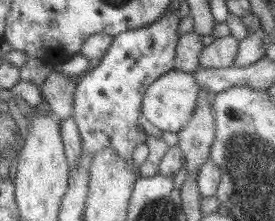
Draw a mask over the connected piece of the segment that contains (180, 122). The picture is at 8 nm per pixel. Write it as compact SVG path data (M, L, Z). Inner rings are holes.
M173 69L161 75L146 89L142 99L142 114L161 131L179 133L197 109L199 92L200 85L197 85L193 73Z

